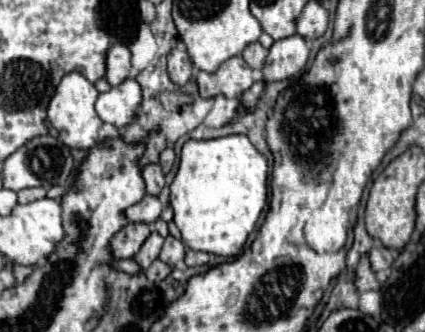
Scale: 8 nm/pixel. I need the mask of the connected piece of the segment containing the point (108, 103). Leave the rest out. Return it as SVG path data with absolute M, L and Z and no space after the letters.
M128 78L120 86L114 86L112 90L98 96L96 112L102 118L102 122L122 128L134 120L140 102L142 102L142 88L136 80Z

